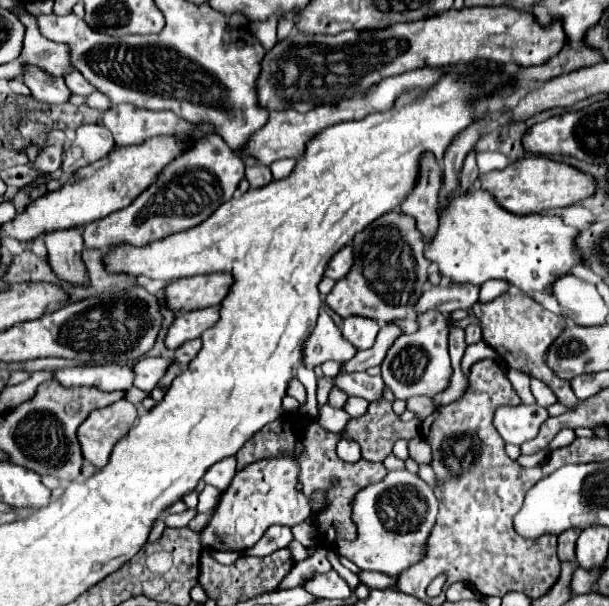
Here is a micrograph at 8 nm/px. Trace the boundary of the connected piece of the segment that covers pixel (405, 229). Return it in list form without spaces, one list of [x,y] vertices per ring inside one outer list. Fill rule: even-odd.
[[[388,212],[358,232],[352,240],[352,248],[356,260],[352,270],[336,282],[324,302],[342,318],[366,316],[378,324],[406,318],[426,288],[430,266],[430,260],[424,256],[422,232],[414,226],[414,218],[402,212]]]

